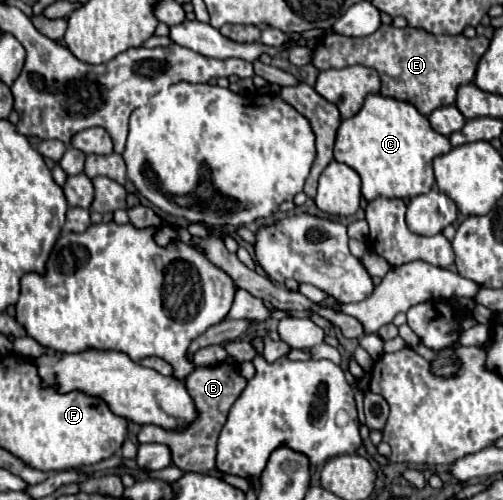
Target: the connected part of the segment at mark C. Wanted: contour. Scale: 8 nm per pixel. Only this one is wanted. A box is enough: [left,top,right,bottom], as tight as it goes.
[334,95,452,201]

